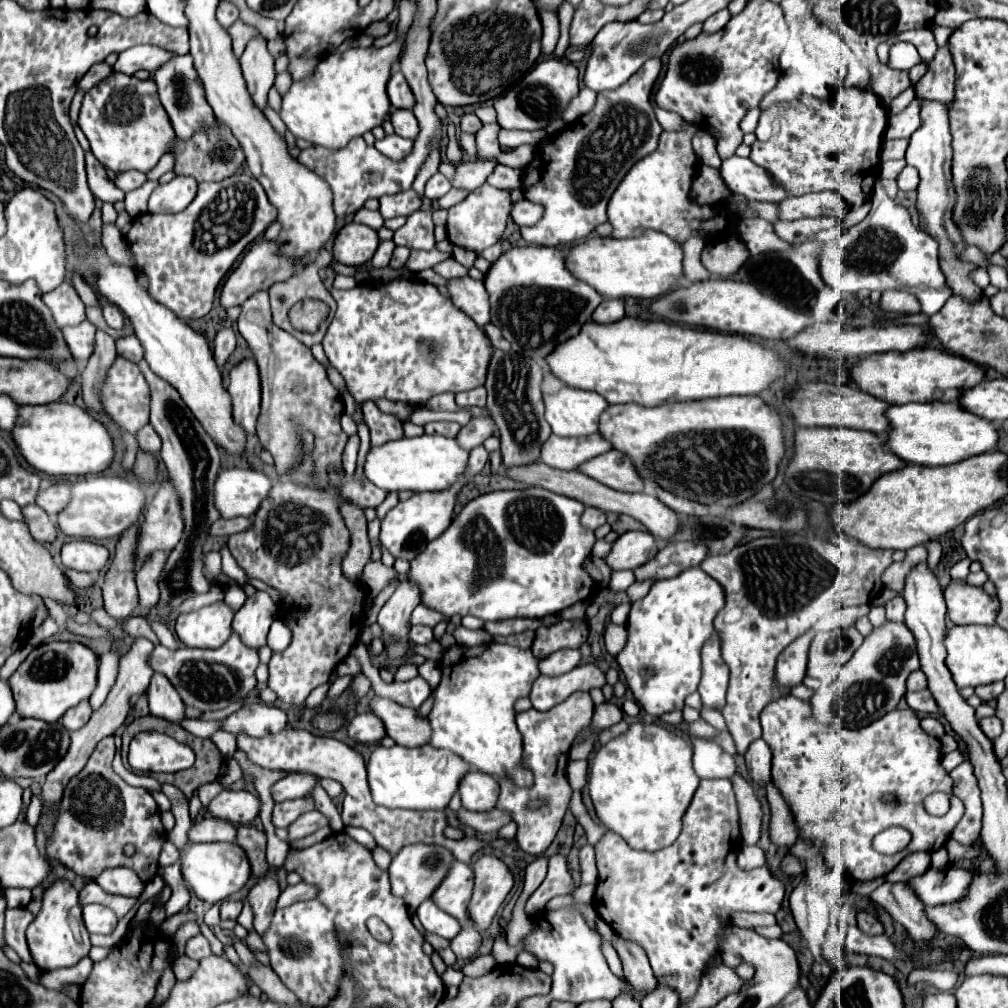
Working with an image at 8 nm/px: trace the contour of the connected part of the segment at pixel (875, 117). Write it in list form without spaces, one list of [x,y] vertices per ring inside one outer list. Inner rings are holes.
[[[838,88],[834,92],[834,98],[830,100],[814,103],[814,99],[806,92],[800,99],[777,102],[778,104],[774,105],[778,106],[776,130],[768,142],[758,142],[758,146],[752,146],[752,162],[768,170],[790,196],[832,190],[850,204],[852,200],[848,196],[848,190],[858,190],[858,194],[862,192],[862,202],[858,202],[858,206],[862,206],[870,200],[874,182],[880,174],[878,154],[882,148],[882,136],[888,114],[882,108],[880,100],[876,100],[876,96],[870,90]]]

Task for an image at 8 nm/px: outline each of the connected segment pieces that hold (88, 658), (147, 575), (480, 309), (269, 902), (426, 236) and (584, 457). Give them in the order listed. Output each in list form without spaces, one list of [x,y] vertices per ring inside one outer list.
[[[46,642],[36,646],[30,656],[18,666],[8,680],[12,692],[16,692],[16,708],[24,718],[36,718],[44,722],[58,722],[66,710],[74,708],[82,700],[88,700],[98,684],[98,656],[80,642]]]
[[[152,556],[140,572],[136,572],[136,586],[140,594],[140,606],[142,608],[154,608],[158,604],[158,588],[156,588],[156,576],[160,576],[160,568],[164,566],[164,556]]]
[[[466,276],[450,280],[448,290],[452,294],[454,306],[466,312],[478,326],[486,326],[490,322],[490,296],[482,282]]]
[[[264,876],[260,878],[248,892],[248,902],[252,906],[254,912],[254,930],[258,934],[264,932],[264,928],[268,928],[270,920],[272,920],[272,912],[276,906],[276,896],[280,894],[280,888],[276,884],[274,878]]]
[[[414,212],[408,216],[406,224],[394,232],[394,244],[396,246],[408,246],[416,250],[434,250],[434,222],[430,212]]]
[[[596,432],[596,436],[584,436],[580,440],[550,436],[542,448],[540,460],[558,470],[578,470],[580,464],[612,450],[612,444]]]

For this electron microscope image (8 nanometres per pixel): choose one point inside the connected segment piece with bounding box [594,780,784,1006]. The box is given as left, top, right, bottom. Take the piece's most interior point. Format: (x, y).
(676, 903)

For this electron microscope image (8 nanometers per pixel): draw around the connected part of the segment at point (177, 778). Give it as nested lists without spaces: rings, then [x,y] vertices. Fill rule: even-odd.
[[[176,726],[172,736],[176,740],[192,746],[192,750],[196,752],[194,766],[190,770],[176,772],[176,774],[148,774],[148,776],[156,778],[160,784],[172,784],[172,786],[180,788],[190,798],[198,786],[216,780],[218,768],[220,768],[218,748],[214,746],[214,742],[210,738],[196,738],[180,726]]]

